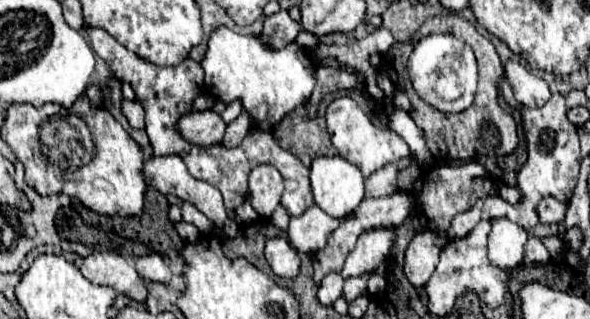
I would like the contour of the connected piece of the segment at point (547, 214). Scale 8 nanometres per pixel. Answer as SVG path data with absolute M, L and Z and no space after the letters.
M544 198L536 206L536 212L542 224L558 224L566 214L566 204L558 202L556 198Z

